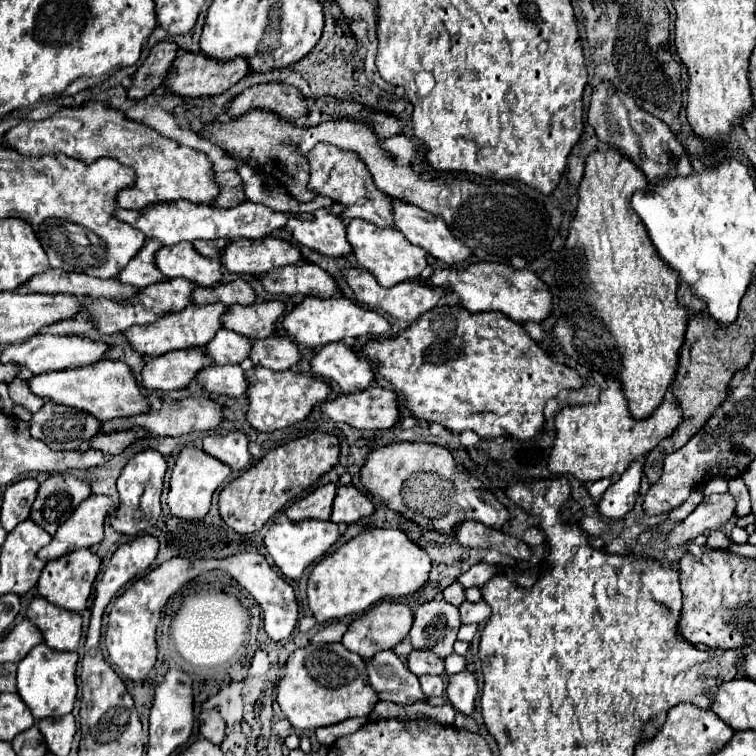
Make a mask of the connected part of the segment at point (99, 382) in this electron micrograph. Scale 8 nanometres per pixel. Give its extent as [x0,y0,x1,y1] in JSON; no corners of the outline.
[28,359,148,421]

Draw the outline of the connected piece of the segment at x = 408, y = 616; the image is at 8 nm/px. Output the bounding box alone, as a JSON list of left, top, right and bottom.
[342,603,414,659]

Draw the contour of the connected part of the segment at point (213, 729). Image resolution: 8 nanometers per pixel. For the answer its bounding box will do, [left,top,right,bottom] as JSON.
[198,709,224,745]

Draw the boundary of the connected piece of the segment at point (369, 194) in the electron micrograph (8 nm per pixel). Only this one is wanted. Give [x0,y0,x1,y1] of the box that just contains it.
[308,145,392,227]

